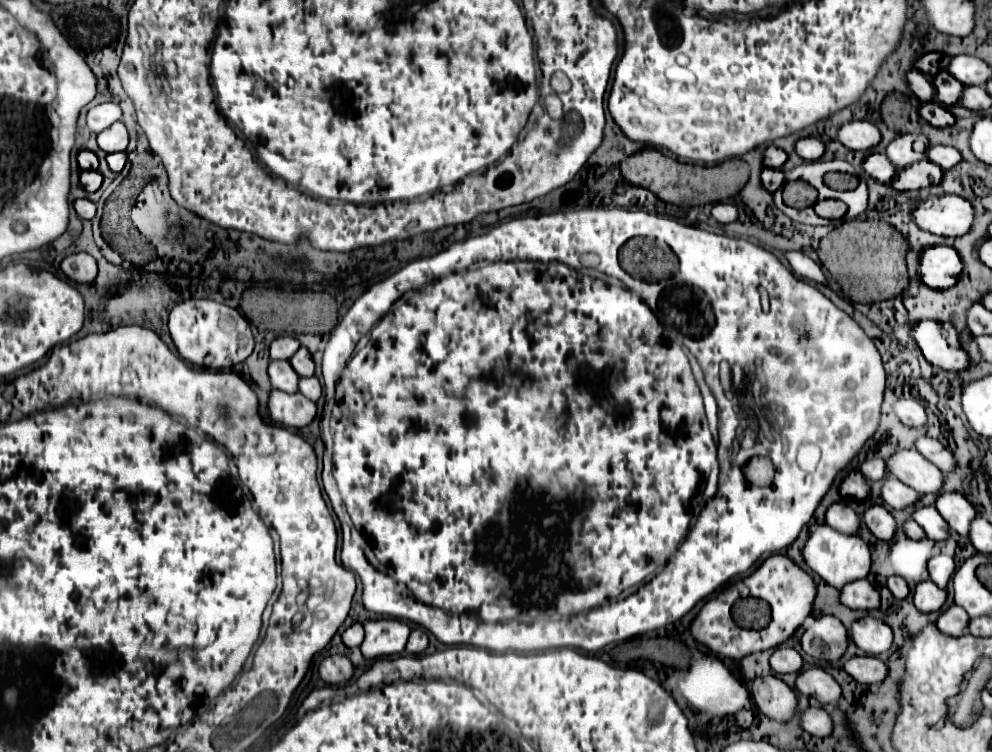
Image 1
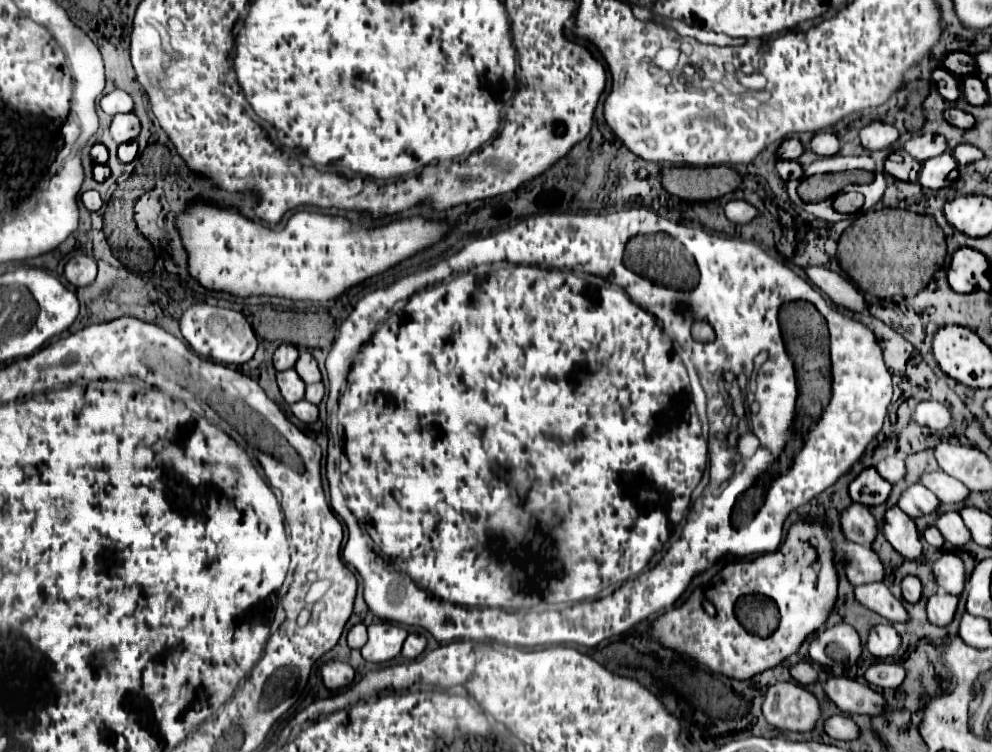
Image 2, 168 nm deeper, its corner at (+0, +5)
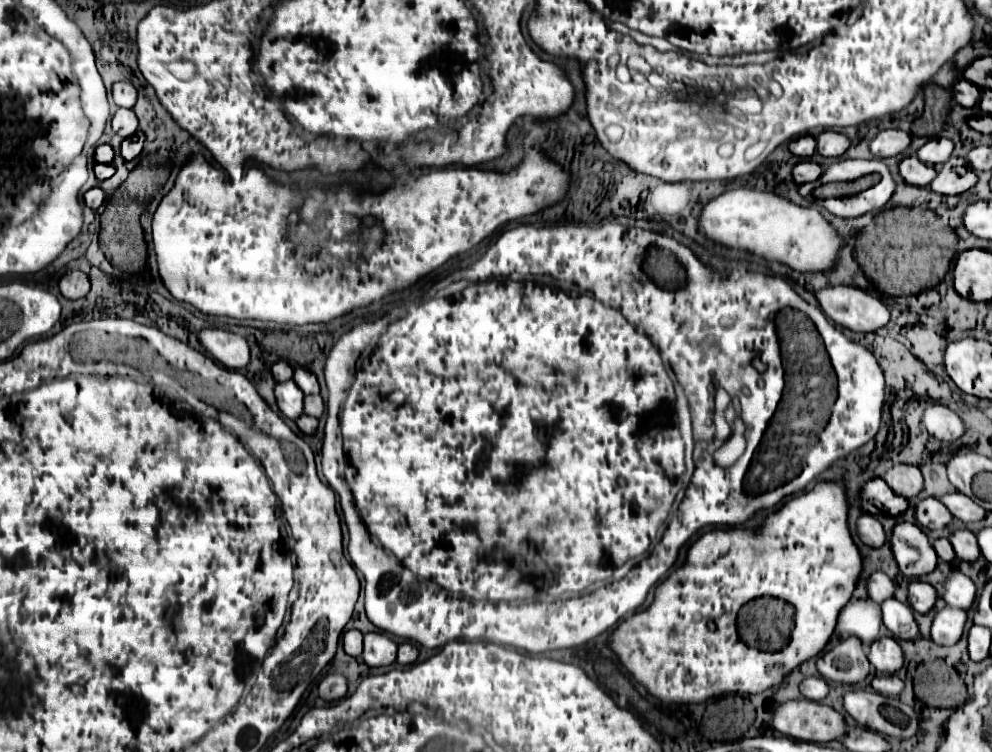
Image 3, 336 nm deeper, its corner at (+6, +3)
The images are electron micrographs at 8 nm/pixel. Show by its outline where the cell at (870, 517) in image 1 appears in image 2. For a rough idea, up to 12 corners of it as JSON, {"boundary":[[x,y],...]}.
{"boundary":[[898,507],[884,513],[884,537],[902,557],[918,559],[914,521]]}

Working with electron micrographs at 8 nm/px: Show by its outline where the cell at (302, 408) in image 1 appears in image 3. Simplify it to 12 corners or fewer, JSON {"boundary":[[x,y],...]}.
{"boundary":[[308,415],[298,417],[296,425],[304,435],[312,435],[318,419]]}

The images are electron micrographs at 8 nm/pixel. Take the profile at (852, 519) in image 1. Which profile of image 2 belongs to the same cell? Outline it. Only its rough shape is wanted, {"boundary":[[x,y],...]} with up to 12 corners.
{"boundary":[[852,503],[840,513],[846,539],[870,545],[876,521],[868,507]]}

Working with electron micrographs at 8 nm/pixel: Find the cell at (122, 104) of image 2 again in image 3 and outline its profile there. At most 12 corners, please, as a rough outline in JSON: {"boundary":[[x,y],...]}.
{"boundary":[[128,81],[114,83],[118,107],[134,107],[138,91]]}

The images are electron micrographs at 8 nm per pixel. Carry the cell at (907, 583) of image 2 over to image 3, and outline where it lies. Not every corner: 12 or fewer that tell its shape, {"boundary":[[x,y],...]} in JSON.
{"boundary":[[914,581],[908,589],[912,609],[926,615],[938,593],[930,583]]}

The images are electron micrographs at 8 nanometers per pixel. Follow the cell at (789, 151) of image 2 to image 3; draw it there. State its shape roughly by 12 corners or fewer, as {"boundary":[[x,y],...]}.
{"boundary":[[802,135],[788,149],[798,157],[816,153],[816,139]]}

